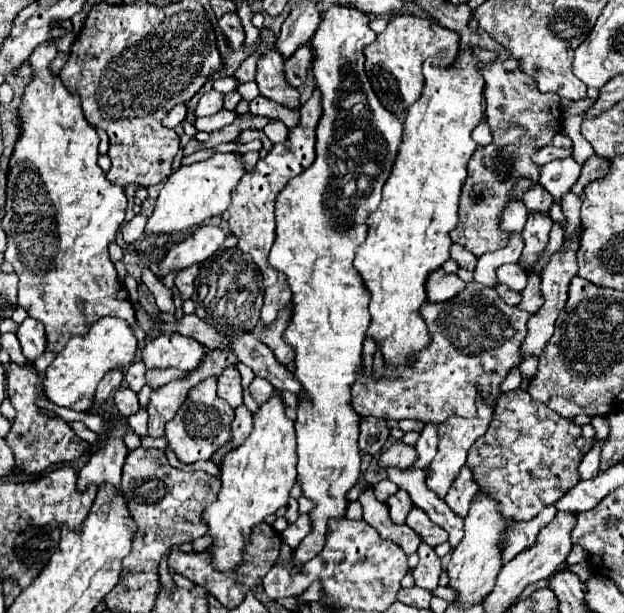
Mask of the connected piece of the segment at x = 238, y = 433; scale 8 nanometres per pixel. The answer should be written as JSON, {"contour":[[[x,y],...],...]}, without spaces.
{"contour":[[[241,404],[241,406],[235,410],[235,420],[233,420],[233,424],[231,424],[233,436],[231,436],[231,440],[227,442],[227,448],[223,448],[223,452],[217,452],[211,460],[219,466],[219,460],[223,460],[223,456],[225,456],[231,448],[237,448],[239,444],[245,442],[245,438],[249,436],[251,428],[253,428],[253,414],[249,412],[249,408],[247,408],[245,404]]]}

